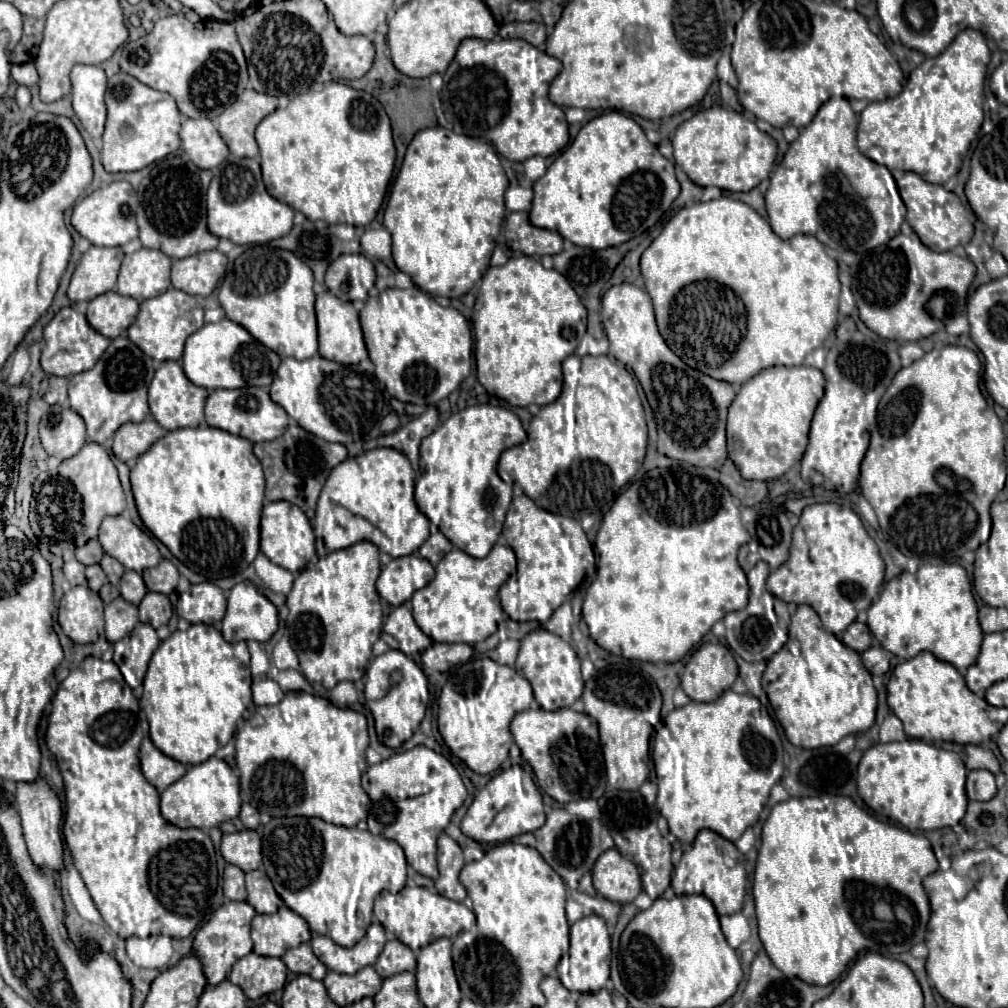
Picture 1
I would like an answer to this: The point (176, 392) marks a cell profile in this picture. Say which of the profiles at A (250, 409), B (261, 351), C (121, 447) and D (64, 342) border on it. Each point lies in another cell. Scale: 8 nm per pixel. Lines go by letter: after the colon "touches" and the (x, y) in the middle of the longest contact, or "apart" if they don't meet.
A: touches (204, 407)
B: touches (190, 379)
C: touches (158, 423)
D: apart

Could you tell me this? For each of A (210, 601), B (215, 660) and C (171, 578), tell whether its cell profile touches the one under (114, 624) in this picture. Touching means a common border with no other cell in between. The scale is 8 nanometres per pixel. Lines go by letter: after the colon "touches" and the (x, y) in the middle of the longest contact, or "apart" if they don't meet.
A: apart
B: apart
C: apart

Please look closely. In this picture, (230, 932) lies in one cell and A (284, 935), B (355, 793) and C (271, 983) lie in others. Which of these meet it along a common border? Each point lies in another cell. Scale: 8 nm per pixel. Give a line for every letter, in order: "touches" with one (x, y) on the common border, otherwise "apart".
A: touches (250, 933)
B: apart
C: touches (238, 959)

